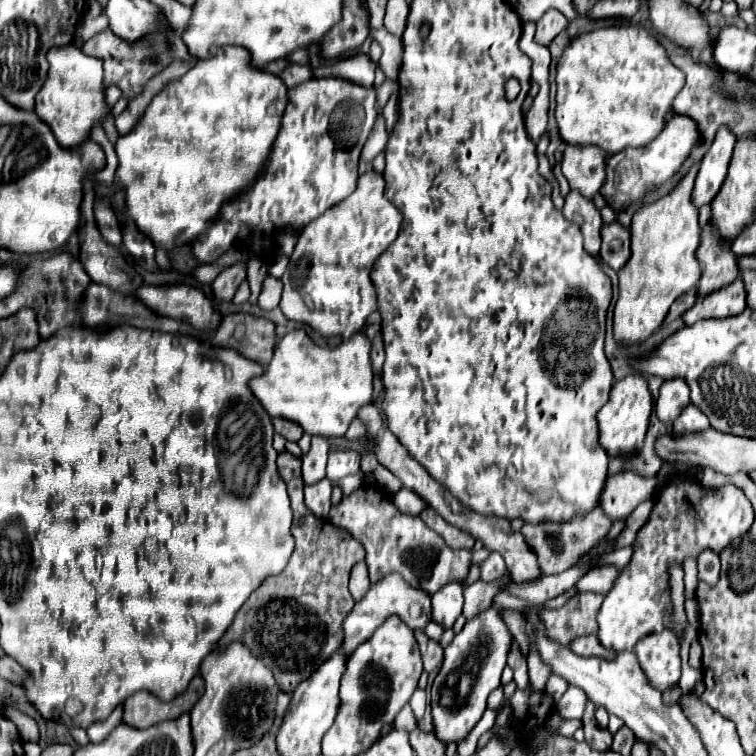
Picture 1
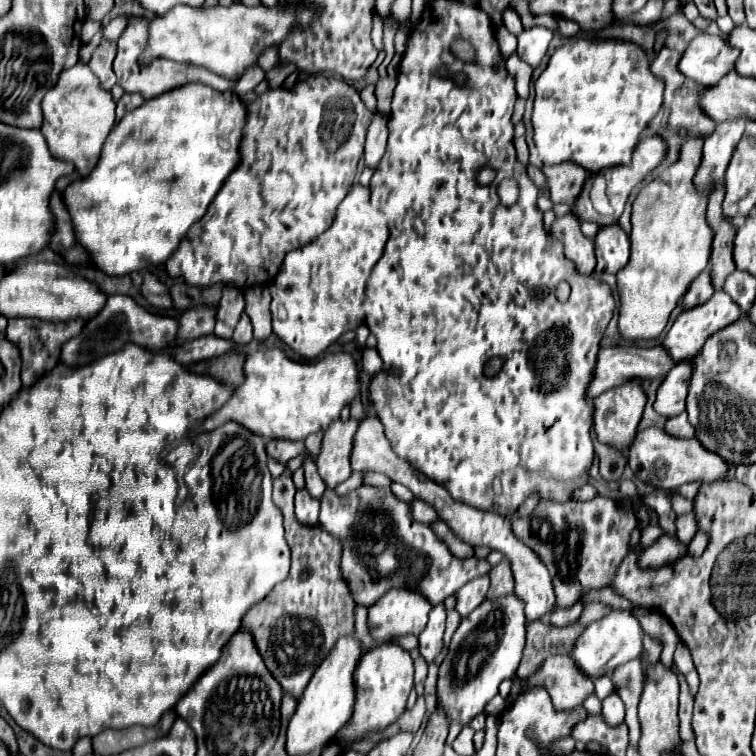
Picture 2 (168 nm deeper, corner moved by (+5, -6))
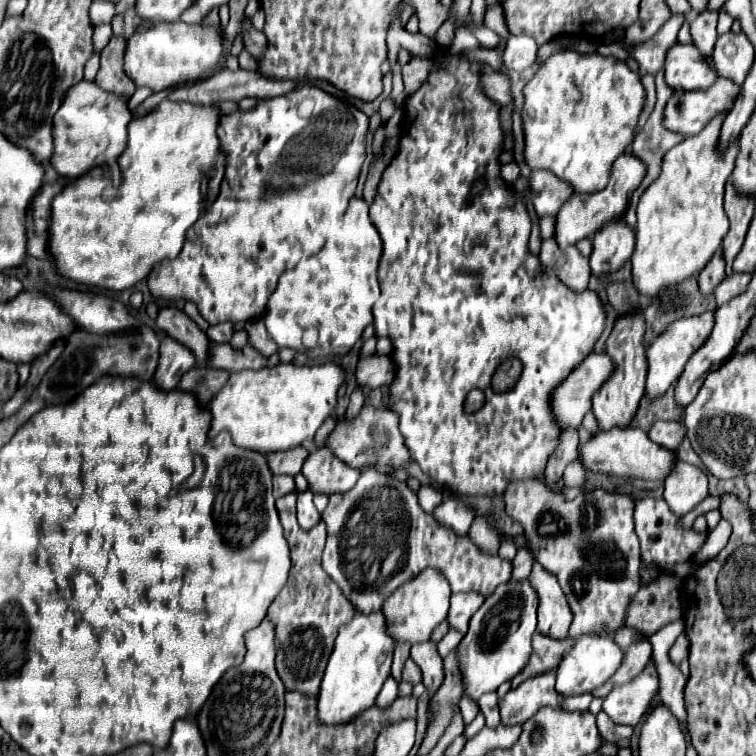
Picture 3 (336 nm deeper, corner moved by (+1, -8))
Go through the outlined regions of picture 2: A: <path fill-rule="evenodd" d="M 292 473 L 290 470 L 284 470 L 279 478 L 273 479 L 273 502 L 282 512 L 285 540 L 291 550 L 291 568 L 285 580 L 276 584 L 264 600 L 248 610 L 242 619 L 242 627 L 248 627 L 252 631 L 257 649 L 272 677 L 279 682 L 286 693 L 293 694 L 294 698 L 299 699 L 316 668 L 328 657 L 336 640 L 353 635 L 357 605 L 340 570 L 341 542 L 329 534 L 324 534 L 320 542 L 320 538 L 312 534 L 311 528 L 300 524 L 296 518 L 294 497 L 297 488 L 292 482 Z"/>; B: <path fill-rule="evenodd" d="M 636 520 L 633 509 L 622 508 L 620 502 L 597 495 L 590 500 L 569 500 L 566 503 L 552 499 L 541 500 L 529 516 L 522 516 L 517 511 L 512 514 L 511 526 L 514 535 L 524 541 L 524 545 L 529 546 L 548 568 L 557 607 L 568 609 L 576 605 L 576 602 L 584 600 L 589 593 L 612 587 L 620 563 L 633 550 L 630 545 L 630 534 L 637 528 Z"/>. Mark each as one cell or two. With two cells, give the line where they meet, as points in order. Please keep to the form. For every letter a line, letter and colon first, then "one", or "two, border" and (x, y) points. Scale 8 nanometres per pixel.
A: one
B: one

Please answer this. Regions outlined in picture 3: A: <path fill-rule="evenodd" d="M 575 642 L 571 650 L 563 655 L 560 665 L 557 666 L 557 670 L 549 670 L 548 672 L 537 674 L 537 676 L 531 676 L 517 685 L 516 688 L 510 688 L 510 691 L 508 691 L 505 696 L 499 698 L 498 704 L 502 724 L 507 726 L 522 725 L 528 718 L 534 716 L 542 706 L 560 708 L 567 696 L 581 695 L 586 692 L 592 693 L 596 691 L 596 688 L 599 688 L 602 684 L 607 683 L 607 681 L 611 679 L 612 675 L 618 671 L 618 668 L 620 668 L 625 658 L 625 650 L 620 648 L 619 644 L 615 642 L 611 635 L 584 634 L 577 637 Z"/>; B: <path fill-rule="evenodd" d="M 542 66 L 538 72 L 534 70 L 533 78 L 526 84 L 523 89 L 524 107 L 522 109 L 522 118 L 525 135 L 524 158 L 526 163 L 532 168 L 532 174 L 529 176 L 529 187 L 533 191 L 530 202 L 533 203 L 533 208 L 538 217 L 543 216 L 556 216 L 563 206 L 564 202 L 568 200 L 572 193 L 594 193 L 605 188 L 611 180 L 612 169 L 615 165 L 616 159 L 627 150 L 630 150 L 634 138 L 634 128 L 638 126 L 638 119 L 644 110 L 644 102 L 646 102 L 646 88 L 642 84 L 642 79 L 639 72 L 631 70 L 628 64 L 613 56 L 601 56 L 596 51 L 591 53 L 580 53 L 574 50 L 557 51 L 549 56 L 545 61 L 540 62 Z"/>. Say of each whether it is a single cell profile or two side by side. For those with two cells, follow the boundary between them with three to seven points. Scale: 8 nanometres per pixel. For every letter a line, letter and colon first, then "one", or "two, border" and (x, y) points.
A: two, border (555, 671), (554, 686), (565, 696)
B: two, border (533, 171), (535, 169), (551, 171), (564, 179), (574, 192)

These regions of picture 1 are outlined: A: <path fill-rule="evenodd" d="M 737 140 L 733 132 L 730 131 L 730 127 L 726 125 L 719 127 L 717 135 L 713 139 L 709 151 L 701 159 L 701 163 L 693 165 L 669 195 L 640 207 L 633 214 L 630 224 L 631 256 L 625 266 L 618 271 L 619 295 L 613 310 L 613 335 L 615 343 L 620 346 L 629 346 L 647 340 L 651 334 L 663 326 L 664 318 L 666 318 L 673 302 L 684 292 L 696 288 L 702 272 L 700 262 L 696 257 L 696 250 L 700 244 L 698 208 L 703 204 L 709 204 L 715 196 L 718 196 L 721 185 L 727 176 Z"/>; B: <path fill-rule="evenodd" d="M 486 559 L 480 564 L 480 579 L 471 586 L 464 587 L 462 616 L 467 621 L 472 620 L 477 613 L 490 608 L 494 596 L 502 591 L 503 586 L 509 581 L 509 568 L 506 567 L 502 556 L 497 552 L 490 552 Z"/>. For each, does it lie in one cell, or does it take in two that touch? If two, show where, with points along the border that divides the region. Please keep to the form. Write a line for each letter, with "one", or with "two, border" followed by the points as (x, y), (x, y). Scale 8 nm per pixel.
A: two, border (699, 165), (690, 196), (691, 202), (697, 208)
B: two, border (508, 578), (502, 576), (492, 581), (479, 579)

